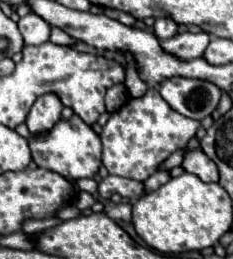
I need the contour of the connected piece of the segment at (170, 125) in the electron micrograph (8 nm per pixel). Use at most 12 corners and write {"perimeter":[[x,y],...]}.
{"perimeter":[[157,88],[101,128],[109,174],[147,180],[199,120]]}

